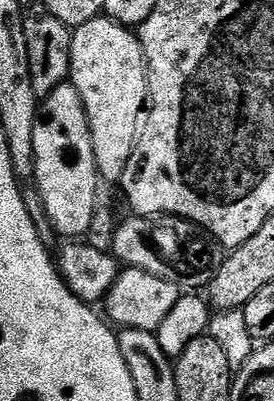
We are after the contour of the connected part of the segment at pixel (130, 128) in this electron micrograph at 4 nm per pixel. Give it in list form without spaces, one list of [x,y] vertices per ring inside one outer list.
[[[105,16],[77,27],[72,34],[68,81],[77,88],[86,105],[99,179],[103,183],[121,183],[148,106],[146,53],[137,33]]]

